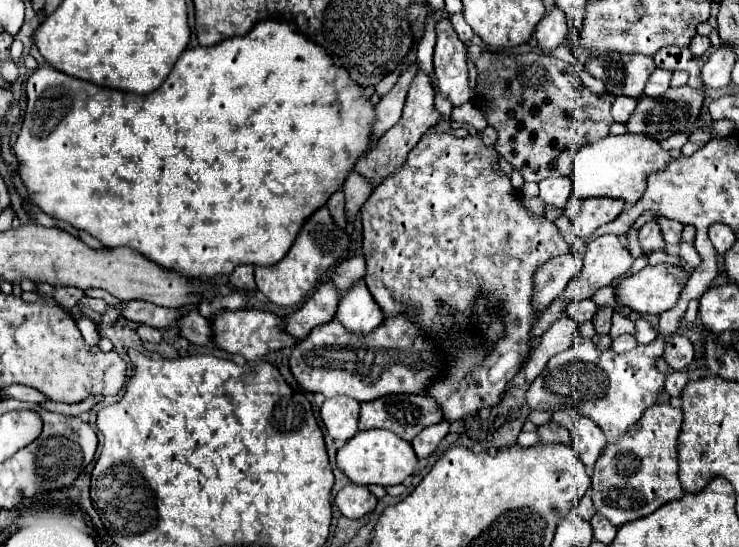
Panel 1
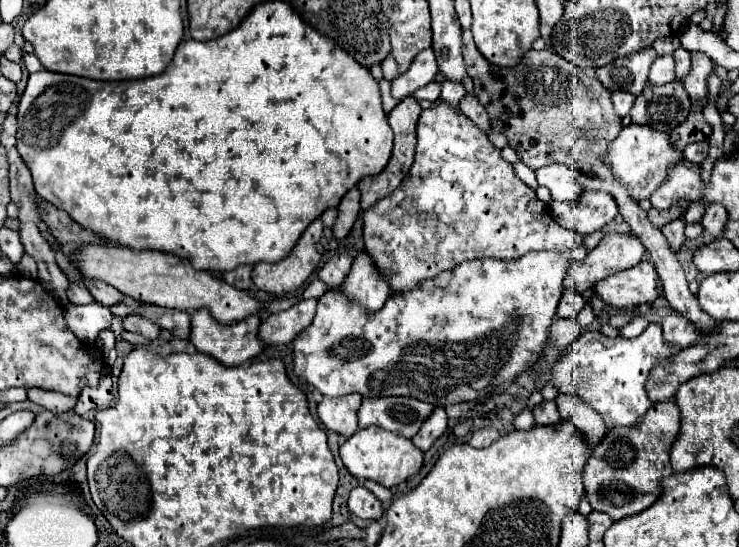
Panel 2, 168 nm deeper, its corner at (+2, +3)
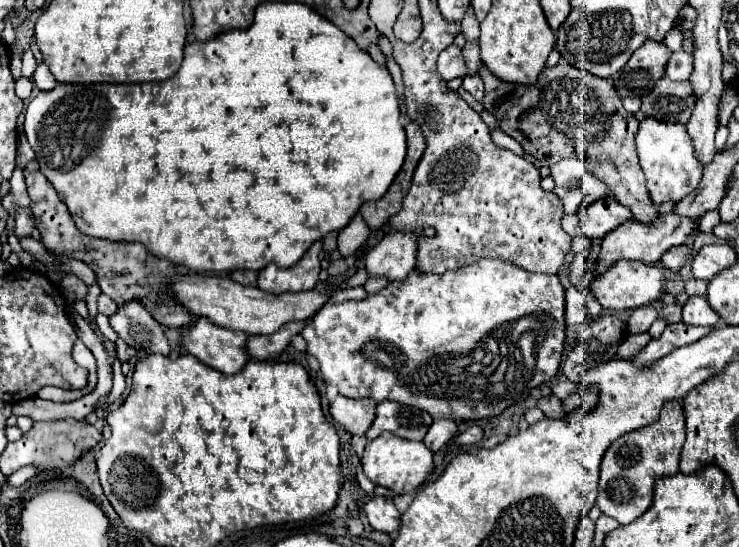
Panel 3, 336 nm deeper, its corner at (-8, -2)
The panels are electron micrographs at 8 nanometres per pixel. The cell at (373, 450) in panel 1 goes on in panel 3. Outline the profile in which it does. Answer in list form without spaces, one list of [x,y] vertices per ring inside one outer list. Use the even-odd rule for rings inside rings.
[[[384,432],[376,440],[370,440],[364,448],[364,454],[360,458],[364,474],[376,484],[394,490],[396,494],[416,494],[416,490],[426,482],[426,478],[434,470],[432,452],[424,446],[424,442],[410,442],[404,438],[398,438],[396,434]]]

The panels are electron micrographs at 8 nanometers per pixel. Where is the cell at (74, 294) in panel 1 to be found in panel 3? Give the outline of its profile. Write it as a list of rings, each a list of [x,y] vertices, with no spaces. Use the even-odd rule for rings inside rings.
[[[18,126],[18,152],[16,152],[16,164],[20,168],[24,168],[24,176],[26,176],[26,186],[28,186],[28,194],[30,194],[30,208],[20,208],[16,210],[16,236],[20,238],[30,238],[32,230],[38,228],[42,232],[42,242],[44,246],[54,252],[56,256],[66,256],[66,258],[76,258],[82,260],[84,264],[88,264],[96,278],[98,278],[98,286],[102,288],[102,292],[106,296],[110,296],[118,306],[124,306],[128,302],[134,300],[134,286],[144,286],[144,308],[154,316],[156,322],[160,322],[162,326],[168,328],[180,328],[186,330],[192,324],[192,314],[176,304],[172,300],[172,296],[168,296],[168,282],[180,272],[174,264],[170,264],[164,258],[158,258],[154,254],[150,254],[142,244],[136,242],[112,242],[112,240],[100,240],[100,238],[92,238],[82,234],[66,204],[60,202],[54,186],[46,180],[46,176],[40,172],[38,162],[34,160],[34,152],[26,142],[24,130]],[[22,132],[22,134],[20,134]],[[30,162],[30,164],[28,164]],[[34,214],[34,216],[32,216]],[[36,220],[36,226],[34,226]]]

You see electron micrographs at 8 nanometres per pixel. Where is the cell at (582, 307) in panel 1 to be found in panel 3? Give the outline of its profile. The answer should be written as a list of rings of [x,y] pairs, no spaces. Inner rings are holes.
[[[570,288],[566,290],[566,324],[574,326],[574,324],[582,324],[586,322],[588,312],[586,312],[586,300],[584,296],[578,292],[578,288]]]

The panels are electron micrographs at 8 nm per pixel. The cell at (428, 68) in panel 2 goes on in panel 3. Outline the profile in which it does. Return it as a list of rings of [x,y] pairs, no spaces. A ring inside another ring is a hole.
[[[448,46],[446,50],[442,50],[438,56],[438,62],[436,62],[436,70],[438,70],[440,78],[444,78],[444,82],[448,82],[456,76],[466,76],[462,50],[456,46]]]

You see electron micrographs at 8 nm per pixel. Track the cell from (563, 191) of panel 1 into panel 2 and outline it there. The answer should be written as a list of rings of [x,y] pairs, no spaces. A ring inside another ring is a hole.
[[[552,163],[552,165],[540,167],[536,169],[536,177],[540,185],[550,189],[554,201],[564,201],[564,203],[574,205],[578,195],[584,191],[582,185],[578,185],[576,181],[574,167],[566,163]]]

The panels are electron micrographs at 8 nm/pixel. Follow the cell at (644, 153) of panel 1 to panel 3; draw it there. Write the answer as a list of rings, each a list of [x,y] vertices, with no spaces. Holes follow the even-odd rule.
[[[646,118],[640,122],[636,132],[636,150],[648,182],[650,198],[656,206],[662,202],[678,202],[698,186],[704,166],[696,160],[692,140],[682,124],[666,124]]]

